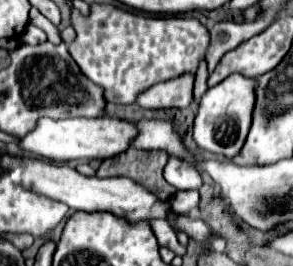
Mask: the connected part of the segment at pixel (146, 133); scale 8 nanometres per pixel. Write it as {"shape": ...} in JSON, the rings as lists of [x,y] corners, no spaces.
{"shape":[[[139,121],[135,125],[139,129],[137,139],[133,141],[135,149],[163,149],[169,155],[195,163],[193,155],[183,147],[179,135],[167,121]]]}

